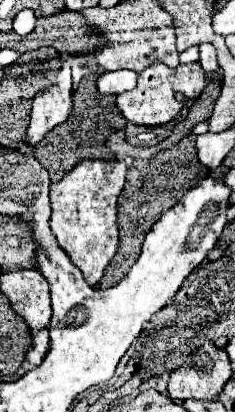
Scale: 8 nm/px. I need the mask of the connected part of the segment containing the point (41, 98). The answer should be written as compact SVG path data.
M64 60L62 68L56 70L56 82L34 96L32 100L32 114L30 114L30 126L26 142L30 146L38 144L44 134L64 122L72 112L72 78L70 78L70 66Z

